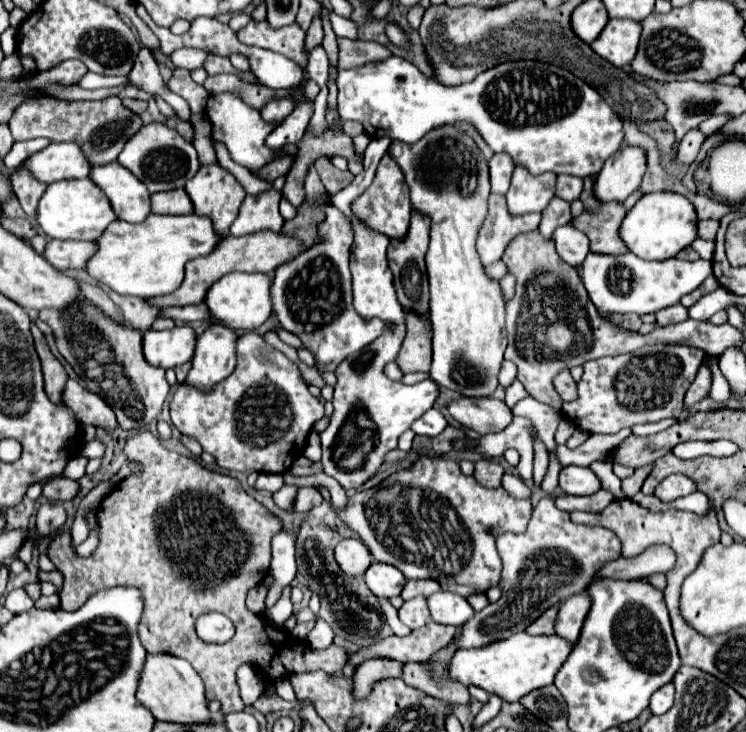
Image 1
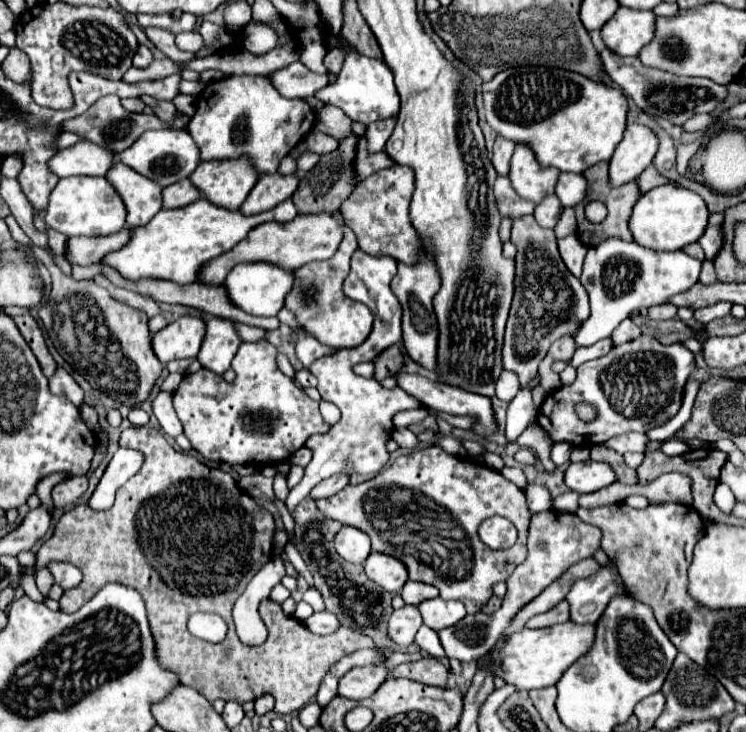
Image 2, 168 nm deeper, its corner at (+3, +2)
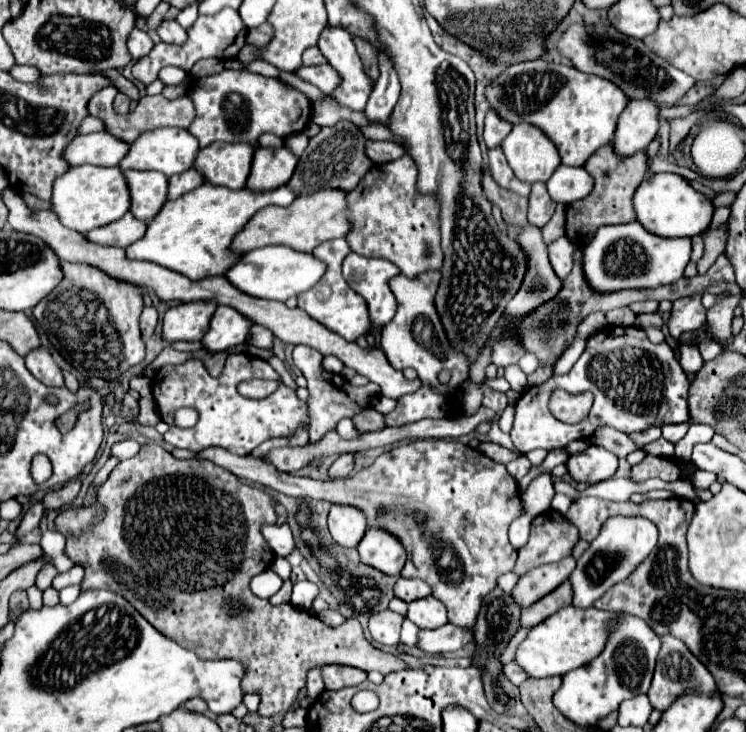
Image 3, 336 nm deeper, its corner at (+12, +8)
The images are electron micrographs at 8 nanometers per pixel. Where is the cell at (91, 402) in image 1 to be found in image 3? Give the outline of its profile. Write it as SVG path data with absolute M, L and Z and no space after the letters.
M44 346L28 352L24 360L26 360L28 370L36 378L40 378L40 382L44 382L46 386L64 386L62 372L60 372L60 368L56 366L56 362L52 360L50 352Z

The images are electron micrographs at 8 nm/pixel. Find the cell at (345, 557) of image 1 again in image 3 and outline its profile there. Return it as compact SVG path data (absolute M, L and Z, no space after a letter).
M332 506L328 514L332 538L346 548L356 548L366 532L366 516L354 506Z

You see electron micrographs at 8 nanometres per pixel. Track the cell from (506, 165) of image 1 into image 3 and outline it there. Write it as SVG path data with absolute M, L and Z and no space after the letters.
M488 110L486 114L486 120L484 120L484 142L488 148L492 146L500 146L502 140L508 136L508 132L512 130L512 124L510 122L504 122L496 110Z

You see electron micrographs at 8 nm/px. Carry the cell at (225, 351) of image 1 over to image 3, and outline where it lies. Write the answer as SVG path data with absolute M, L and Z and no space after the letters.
M218 306L218 310L212 316L210 330L202 340L204 350L222 352L226 348L244 344L250 328L252 328L252 320L242 316L238 310L230 306Z

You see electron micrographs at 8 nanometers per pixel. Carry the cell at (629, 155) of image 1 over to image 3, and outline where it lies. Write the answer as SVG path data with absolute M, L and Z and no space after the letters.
M650 98L630 100L618 120L614 136L616 154L628 156L636 150L648 148L658 132L658 112L660 106Z

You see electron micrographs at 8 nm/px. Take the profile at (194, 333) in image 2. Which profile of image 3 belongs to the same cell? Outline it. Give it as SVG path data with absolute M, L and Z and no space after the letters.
M200 300L200 302L186 302L172 306L164 316L164 326L162 326L164 338L168 342L202 340L204 334L208 332L210 318L216 308L218 304L214 300L206 302Z

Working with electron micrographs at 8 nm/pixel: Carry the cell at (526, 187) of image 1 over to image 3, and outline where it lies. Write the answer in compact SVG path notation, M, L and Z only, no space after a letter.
M514 124L502 142L502 150L514 174L530 184L546 182L560 164L554 142L532 124Z

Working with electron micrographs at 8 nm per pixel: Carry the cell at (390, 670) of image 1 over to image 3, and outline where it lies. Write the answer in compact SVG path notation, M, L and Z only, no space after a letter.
M322 666L322 682L326 690L340 690L346 686L356 686L366 680L366 674L362 670L356 670L352 666Z

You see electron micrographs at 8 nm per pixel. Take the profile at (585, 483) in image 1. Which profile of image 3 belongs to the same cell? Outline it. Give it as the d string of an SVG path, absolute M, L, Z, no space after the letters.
M592 444L584 452L570 456L566 466L574 480L596 484L614 476L618 468L618 458L606 448Z

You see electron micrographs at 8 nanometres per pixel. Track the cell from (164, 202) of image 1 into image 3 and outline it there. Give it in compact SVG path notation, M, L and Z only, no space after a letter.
M190 168L188 172L176 174L170 178L170 186L168 186L168 200L170 198L180 198L182 194L198 188L200 184L204 184L202 174L196 168Z

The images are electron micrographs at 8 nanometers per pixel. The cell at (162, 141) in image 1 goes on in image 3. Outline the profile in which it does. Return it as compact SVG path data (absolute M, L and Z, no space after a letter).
M176 128L150 130L148 134L142 134L136 142L132 142L132 150L128 152L128 158L120 162L120 168L122 170L158 170L158 172L164 172L166 176L174 176L194 166L198 150L200 146L188 130L176 130Z

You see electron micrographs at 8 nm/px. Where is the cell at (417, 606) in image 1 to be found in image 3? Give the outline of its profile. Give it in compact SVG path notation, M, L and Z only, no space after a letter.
M392 610L372 614L370 622L368 622L368 630L370 630L372 640L376 640L378 644L384 644L384 646L396 646L400 642L402 620L404 618Z

